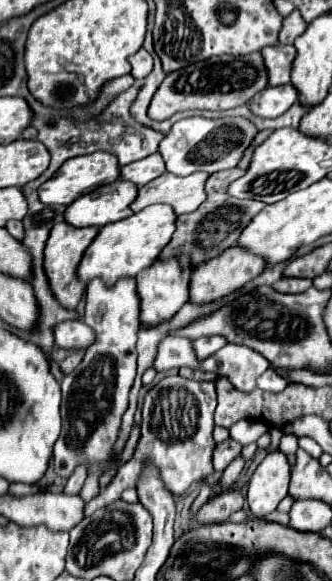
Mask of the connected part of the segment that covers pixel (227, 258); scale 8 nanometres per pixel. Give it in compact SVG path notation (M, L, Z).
M231 247L231 251L223 251L219 259L211 259L211 263L203 263L203 267L197 267L191 275L189 283L189 303L195 305L207 305L217 299L223 299L249 281L253 281L263 271L263 259L255 259L255 255L247 255L245 251L239 251L239 247Z

